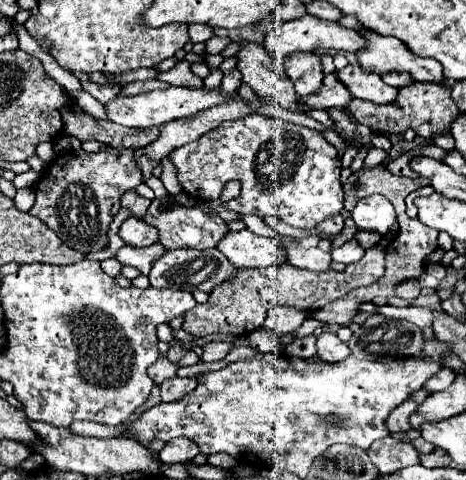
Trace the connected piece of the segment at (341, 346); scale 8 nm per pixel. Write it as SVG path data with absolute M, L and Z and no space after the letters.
M323 331L317 337L317 357L327 361L327 363L339 363L343 359L349 357L349 347L347 343L343 343L335 333L327 333Z

